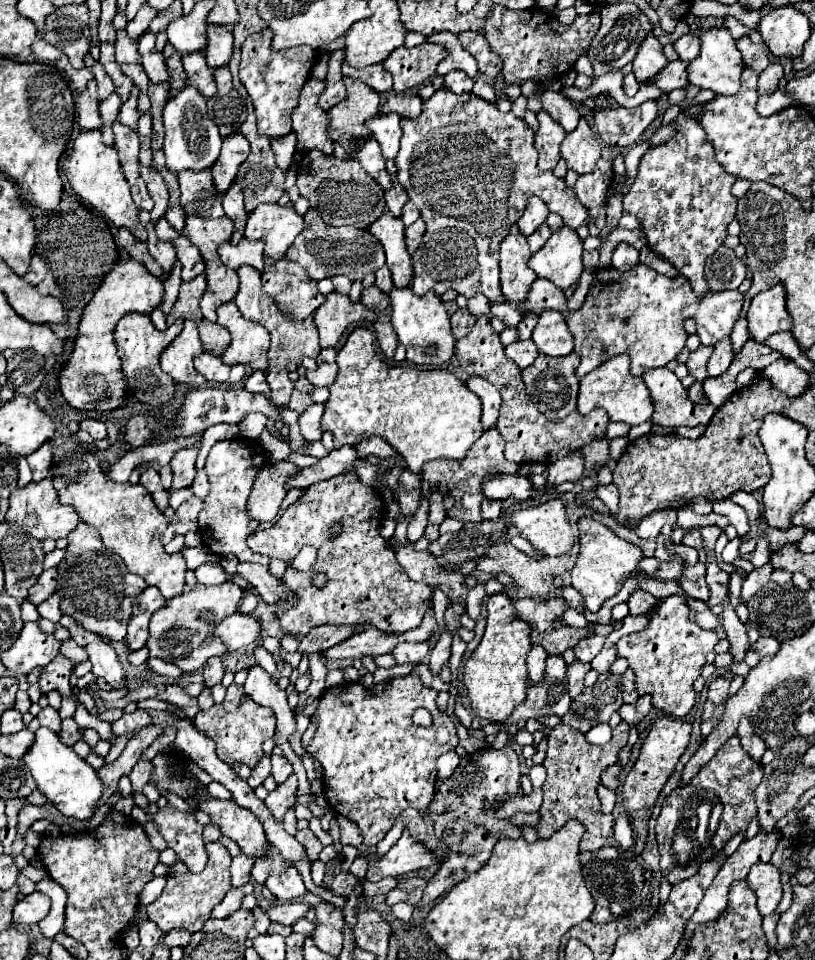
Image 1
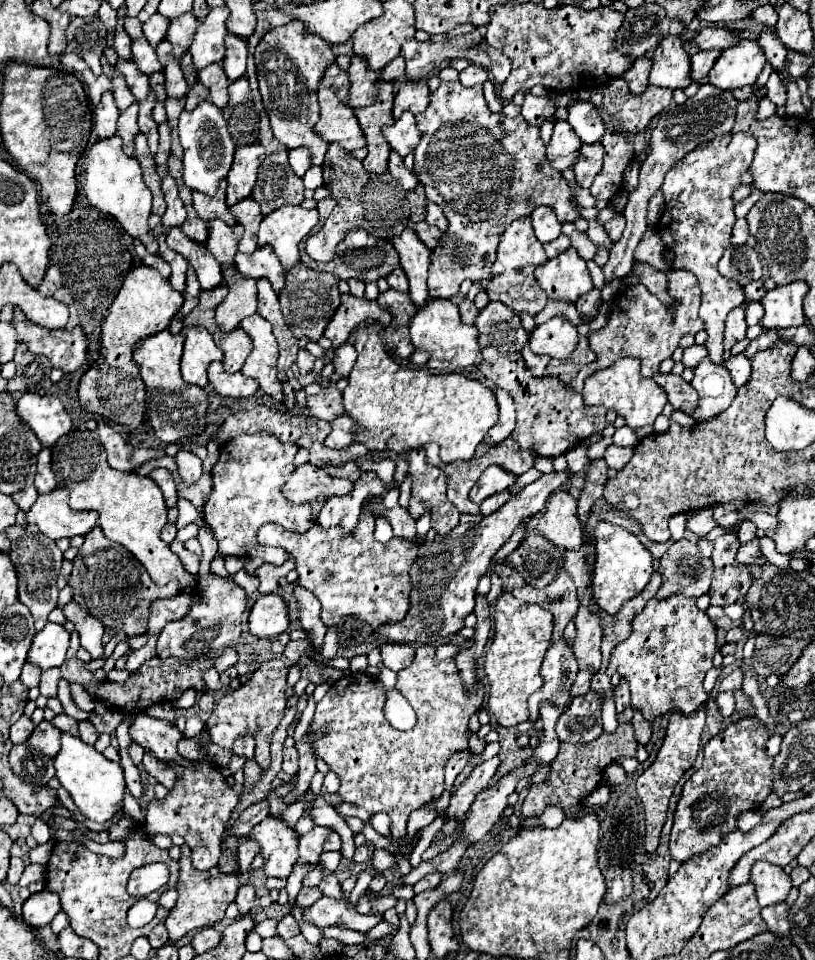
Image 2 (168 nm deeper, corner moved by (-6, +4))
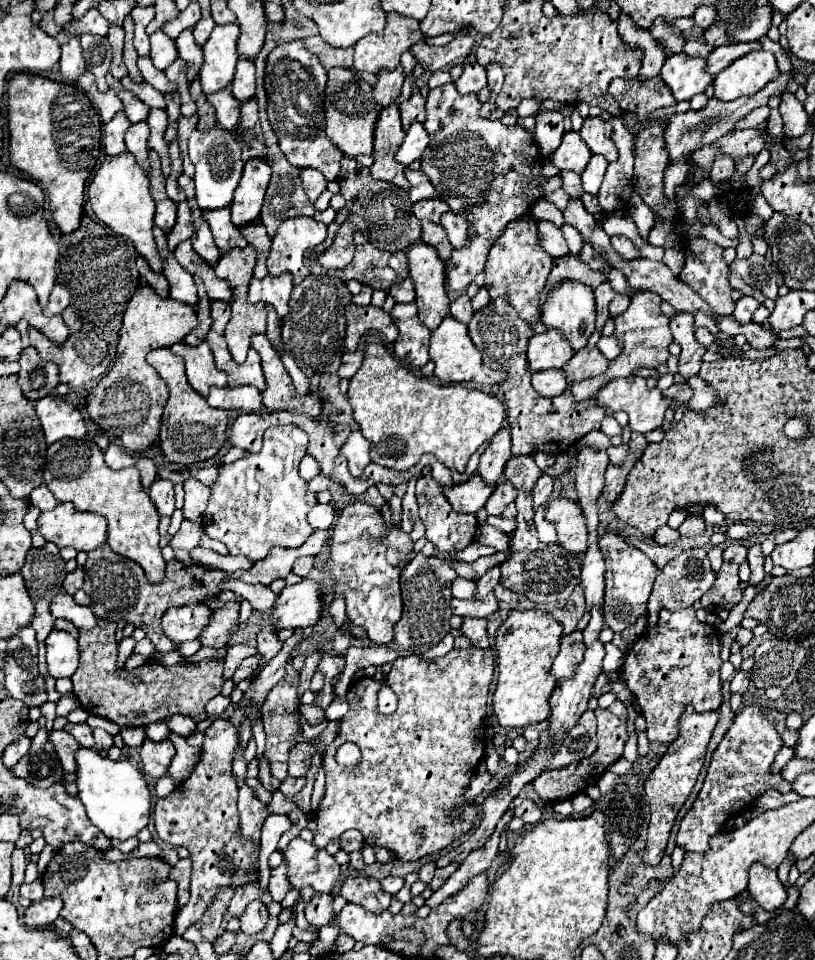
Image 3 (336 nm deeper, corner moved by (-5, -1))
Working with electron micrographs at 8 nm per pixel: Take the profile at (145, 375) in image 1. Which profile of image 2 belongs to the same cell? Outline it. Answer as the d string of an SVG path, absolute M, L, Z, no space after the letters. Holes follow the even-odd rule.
M160 331L138 343L134 351L134 361L142 371L142 379L146 383L148 401L146 413L150 427L156 437L164 443L178 443L192 435L202 435L208 427L206 411L208 411L208 391L196 385L188 385L180 375L180 357L182 357L182 333L172 335L170 331Z

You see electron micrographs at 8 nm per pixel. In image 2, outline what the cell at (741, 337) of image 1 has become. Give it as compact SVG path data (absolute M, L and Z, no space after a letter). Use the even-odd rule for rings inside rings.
M750 303L746 309L746 321L748 325L758 325L764 315L764 307L760 303Z

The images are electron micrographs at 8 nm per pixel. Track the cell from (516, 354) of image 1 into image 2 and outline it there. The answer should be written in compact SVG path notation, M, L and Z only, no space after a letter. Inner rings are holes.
M524 347L522 351L524 355L524 361L526 361L526 367L532 371L534 377L544 377L546 375L546 365L548 365L548 355L534 355L528 347Z

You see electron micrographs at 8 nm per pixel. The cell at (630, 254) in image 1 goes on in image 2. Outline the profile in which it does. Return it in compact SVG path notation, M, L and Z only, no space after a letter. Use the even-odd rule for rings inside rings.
M634 263L632 271L640 277L642 285L646 285L646 289L652 291L652 295L656 295L662 303L666 303L666 307L670 307L670 309L674 307L674 297L668 295L668 279L666 279L666 273L656 271L648 263Z

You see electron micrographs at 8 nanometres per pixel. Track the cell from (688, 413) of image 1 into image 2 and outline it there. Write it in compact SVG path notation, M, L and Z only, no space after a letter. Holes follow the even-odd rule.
M658 373L654 377L654 381L658 385L662 385L662 389L668 393L668 401L672 403L674 409L682 409L686 413L692 413L696 409L696 405L698 405L698 393L680 375L672 375L672 373L662 375L662 373Z

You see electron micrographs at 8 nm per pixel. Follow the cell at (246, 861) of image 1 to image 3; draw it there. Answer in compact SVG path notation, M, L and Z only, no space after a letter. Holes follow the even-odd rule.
M251 902L247 908L245 908L245 912L241 914L241 930L245 932L245 934L255 934L255 932L259 932L259 930L263 930L265 928L265 922L267 922L267 906L263 904L263 902Z

